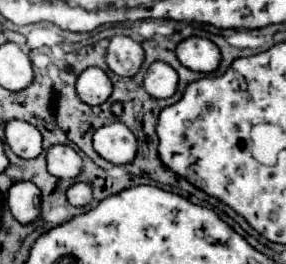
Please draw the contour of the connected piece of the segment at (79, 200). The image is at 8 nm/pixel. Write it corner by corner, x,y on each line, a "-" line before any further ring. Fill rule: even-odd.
75,183
75,185
71,185
71,187
67,189
67,199
69,199
69,203
75,205
75,207
87,205
87,203
93,199
93,195
91,195
91,185
89,185
89,183

